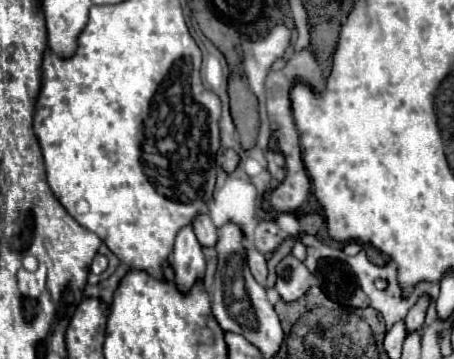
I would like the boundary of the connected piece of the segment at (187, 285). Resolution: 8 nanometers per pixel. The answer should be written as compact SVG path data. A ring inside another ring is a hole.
M192 225L184 227L176 235L176 245L170 257L170 267L174 269L174 283L180 293L188 293L192 285L204 277L206 259L202 253L202 245L198 243Z

